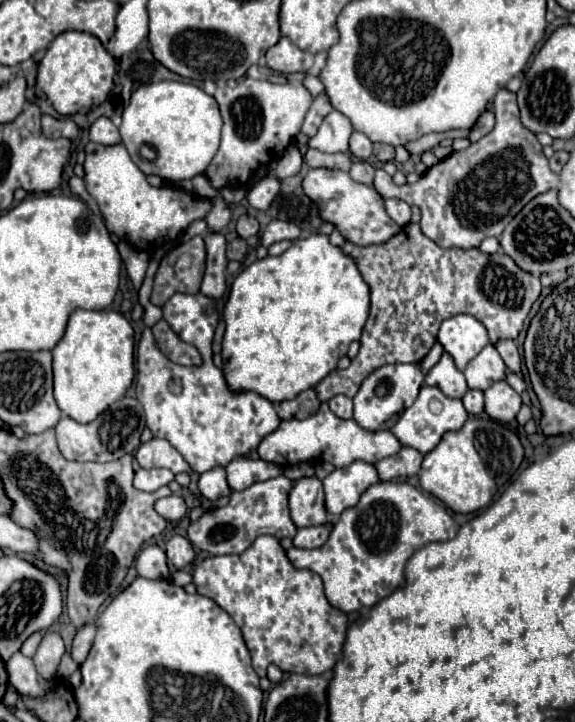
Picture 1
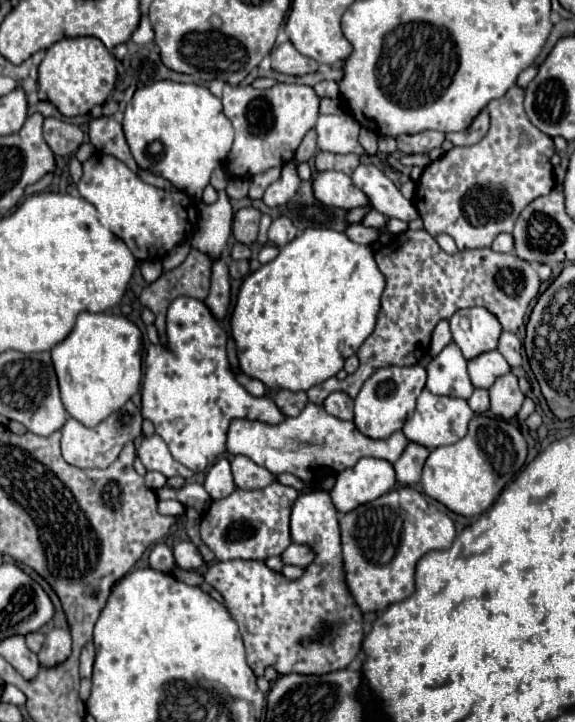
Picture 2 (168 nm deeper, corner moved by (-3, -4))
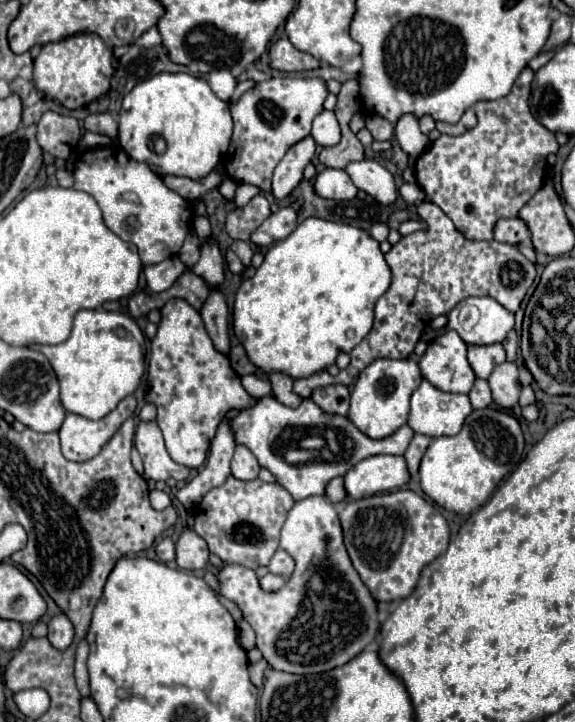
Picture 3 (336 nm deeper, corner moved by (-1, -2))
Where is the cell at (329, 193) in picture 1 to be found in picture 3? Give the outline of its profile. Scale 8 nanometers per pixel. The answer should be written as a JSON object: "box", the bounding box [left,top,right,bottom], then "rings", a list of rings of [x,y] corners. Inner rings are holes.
{"box":[314,169,358,201],"rings":[[[324,169],[314,177],[314,189],[324,199],[350,201],[356,197],[358,189],[342,169]]]}

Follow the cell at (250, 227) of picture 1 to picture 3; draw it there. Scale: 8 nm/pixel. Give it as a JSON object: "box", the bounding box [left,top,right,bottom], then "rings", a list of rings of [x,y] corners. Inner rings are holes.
{"box":[226,195,270,241],"rings":[[[256,195],[248,205],[238,207],[226,217],[226,231],[232,239],[250,241],[252,231],[270,215],[270,203],[264,195]]]}

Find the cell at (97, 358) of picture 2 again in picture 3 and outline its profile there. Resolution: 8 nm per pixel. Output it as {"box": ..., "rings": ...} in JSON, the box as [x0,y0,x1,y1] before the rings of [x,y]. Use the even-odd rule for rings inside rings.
{"box":[36,307,146,419],"rings":[[[102,307],[94,310],[80,310],[74,317],[74,327],[70,337],[60,345],[38,345],[36,349],[42,351],[56,371],[60,383],[60,399],[66,411],[82,415],[86,419],[100,419],[106,417],[116,405],[126,397],[132,395],[138,385],[142,383],[146,361],[138,339],[144,339],[142,329],[128,313],[106,311]]]}

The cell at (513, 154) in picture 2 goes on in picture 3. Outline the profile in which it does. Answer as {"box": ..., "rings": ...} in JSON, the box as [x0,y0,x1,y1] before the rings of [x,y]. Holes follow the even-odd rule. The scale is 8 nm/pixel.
{"box":[416,67,556,241],"rings":[[[526,67],[516,79],[512,91],[498,101],[480,101],[472,108],[478,115],[478,125],[466,131],[460,137],[442,135],[432,147],[422,153],[416,161],[416,181],[424,189],[426,199],[438,205],[456,225],[456,229],[468,237],[470,241],[490,241],[494,233],[494,225],[500,217],[516,217],[526,201],[534,197],[534,193],[542,187],[546,157],[556,153],[556,137],[544,125],[540,125],[528,107],[530,83],[534,73]]]}

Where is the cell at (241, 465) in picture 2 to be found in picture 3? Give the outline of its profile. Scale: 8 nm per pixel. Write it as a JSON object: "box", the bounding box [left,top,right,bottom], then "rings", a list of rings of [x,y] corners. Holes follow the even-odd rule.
{"box":[232,445,260,481],"rings":[[[238,445],[232,457],[232,475],[242,481],[252,481],[258,477],[258,471],[260,471],[260,465],[256,457],[250,453],[250,449],[244,445]]]}

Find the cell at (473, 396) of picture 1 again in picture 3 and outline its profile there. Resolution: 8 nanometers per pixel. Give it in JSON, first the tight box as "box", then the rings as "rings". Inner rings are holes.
{"box":[470,379,492,409],"rings":[[[476,379],[472,391],[470,391],[470,403],[474,409],[484,409],[492,403],[492,393],[488,387],[488,381],[484,379]]]}

